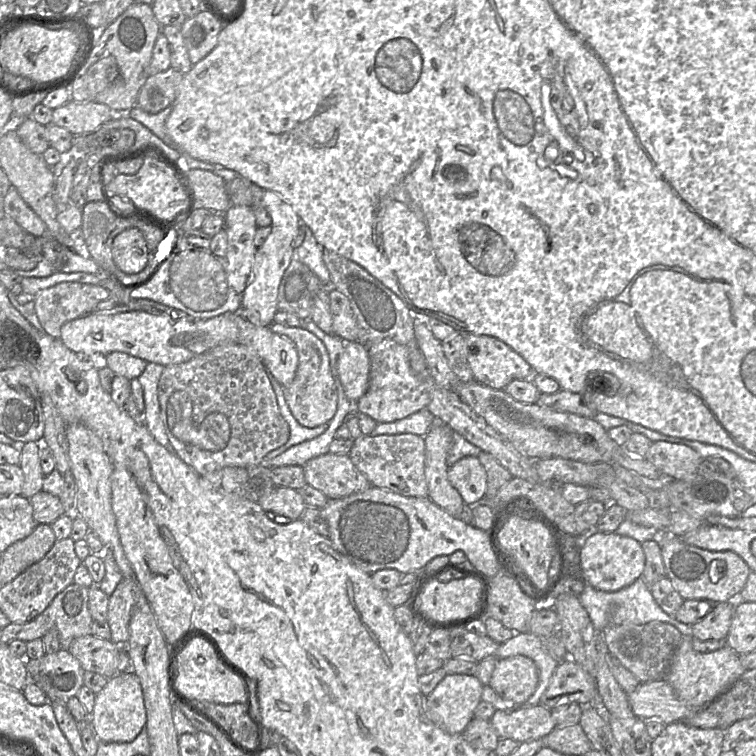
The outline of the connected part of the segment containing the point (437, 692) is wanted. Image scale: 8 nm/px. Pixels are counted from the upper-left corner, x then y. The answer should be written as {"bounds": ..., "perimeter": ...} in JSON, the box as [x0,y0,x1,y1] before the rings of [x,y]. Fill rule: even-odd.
{"bounds":[427,674,483,734],"perimeter":[[[446,674],[427,695],[427,713],[448,734],[461,734],[482,700],[483,684],[474,675]]]}

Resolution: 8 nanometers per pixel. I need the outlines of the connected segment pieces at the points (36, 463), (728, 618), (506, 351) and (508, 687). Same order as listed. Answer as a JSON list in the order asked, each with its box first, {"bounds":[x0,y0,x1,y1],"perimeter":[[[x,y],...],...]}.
[{"bounds":[19,441,45,499],"perimeter":[[[31,441],[25,443],[21,449],[19,466],[24,474],[21,495],[28,499],[39,491],[42,491],[45,474],[42,472],[39,459],[41,447],[41,443]]]},{"bounds":[692,601,735,641],"perimeter":[[[735,601],[717,603],[701,621],[692,625],[693,638],[701,641],[724,641],[731,625]]]},{"bounds":[464,334,533,390],"perimeter":[[[464,334],[467,361],[475,381],[497,390],[503,390],[512,380],[527,380],[533,374],[530,364],[502,340],[489,335]]]},{"bounds":[489,655,538,702],"perimeter":[[[516,655],[498,659],[489,686],[504,700],[525,702],[535,692],[538,670],[528,657]]]}]

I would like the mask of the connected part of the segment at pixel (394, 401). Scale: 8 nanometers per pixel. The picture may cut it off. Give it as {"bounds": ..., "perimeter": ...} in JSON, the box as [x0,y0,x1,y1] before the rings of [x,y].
{"bounds":[356,339,431,423],"perimeter":[[[383,339],[366,346],[370,358],[369,386],[356,402],[357,410],[377,423],[388,423],[425,409],[431,400],[431,379],[418,345],[409,348],[393,340]]]}

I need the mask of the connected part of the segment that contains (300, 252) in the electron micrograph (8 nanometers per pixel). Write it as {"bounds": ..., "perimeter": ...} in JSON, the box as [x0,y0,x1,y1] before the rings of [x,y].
{"bounds":[293,220,330,286],"perimeter":[[[300,220],[304,231],[303,243],[293,252],[293,258],[305,264],[324,284],[330,286],[330,275],[323,261],[324,248],[317,242],[311,229]]]}

